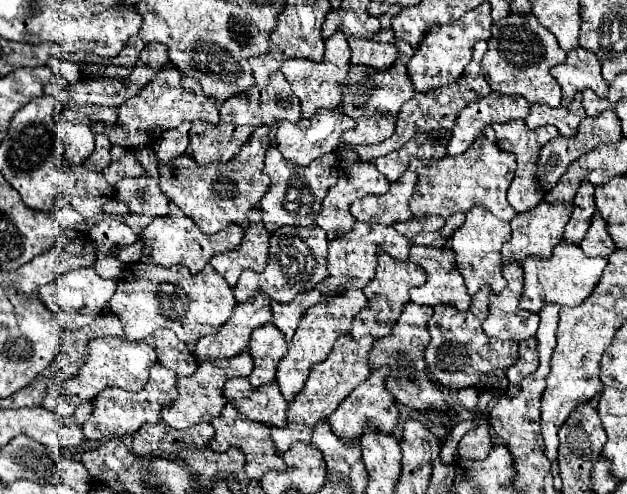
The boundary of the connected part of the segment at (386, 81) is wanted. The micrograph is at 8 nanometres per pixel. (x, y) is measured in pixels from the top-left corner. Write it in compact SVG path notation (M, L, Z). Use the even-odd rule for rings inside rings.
M396 40L396 50L398 50L398 58L392 64L392 68L376 70L372 66L352 64L348 70L346 82L340 86L342 88L342 110L346 116L358 122L356 130L362 132L364 144L376 144L376 142L386 140L392 134L392 126L396 122L396 112L400 110L400 106L406 100L416 96L414 84L406 70L411 58L412 46L404 40Z

